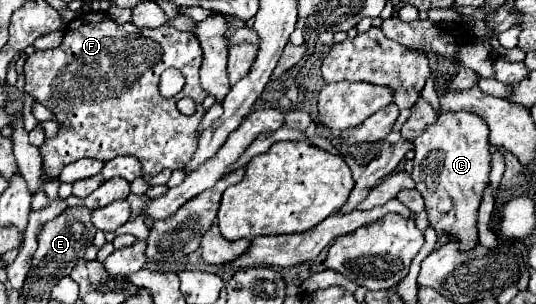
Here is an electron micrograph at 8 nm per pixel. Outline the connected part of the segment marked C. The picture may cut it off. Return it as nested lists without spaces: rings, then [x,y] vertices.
[[[441,111],[435,123],[429,123],[425,131],[413,141],[415,147],[415,167],[411,177],[417,183],[417,191],[425,197],[425,205],[429,209],[429,223],[437,231],[453,233],[453,237],[461,243],[461,249],[471,249],[477,245],[477,209],[483,199],[483,189],[489,183],[491,171],[491,151],[489,151],[489,131],[487,123],[479,119],[479,115],[467,111]]]

